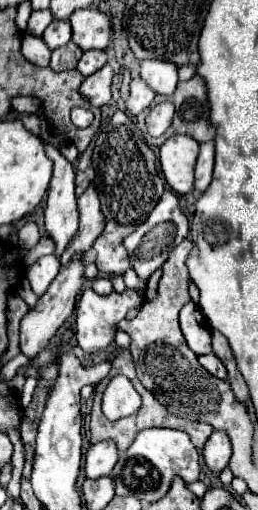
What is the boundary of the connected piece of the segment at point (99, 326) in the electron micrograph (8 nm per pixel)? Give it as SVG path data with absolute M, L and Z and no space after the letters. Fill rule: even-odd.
M86 288L80 296L76 306L76 333L75 337L78 345L84 352L94 352L94 350L102 350L106 348L112 340L114 340L114 326L116 322L124 320L126 314L130 310L134 310L136 306L142 304L142 292L134 290L134 288L126 288L122 294L118 292L110 292L108 296L100 296L96 294L92 288Z

